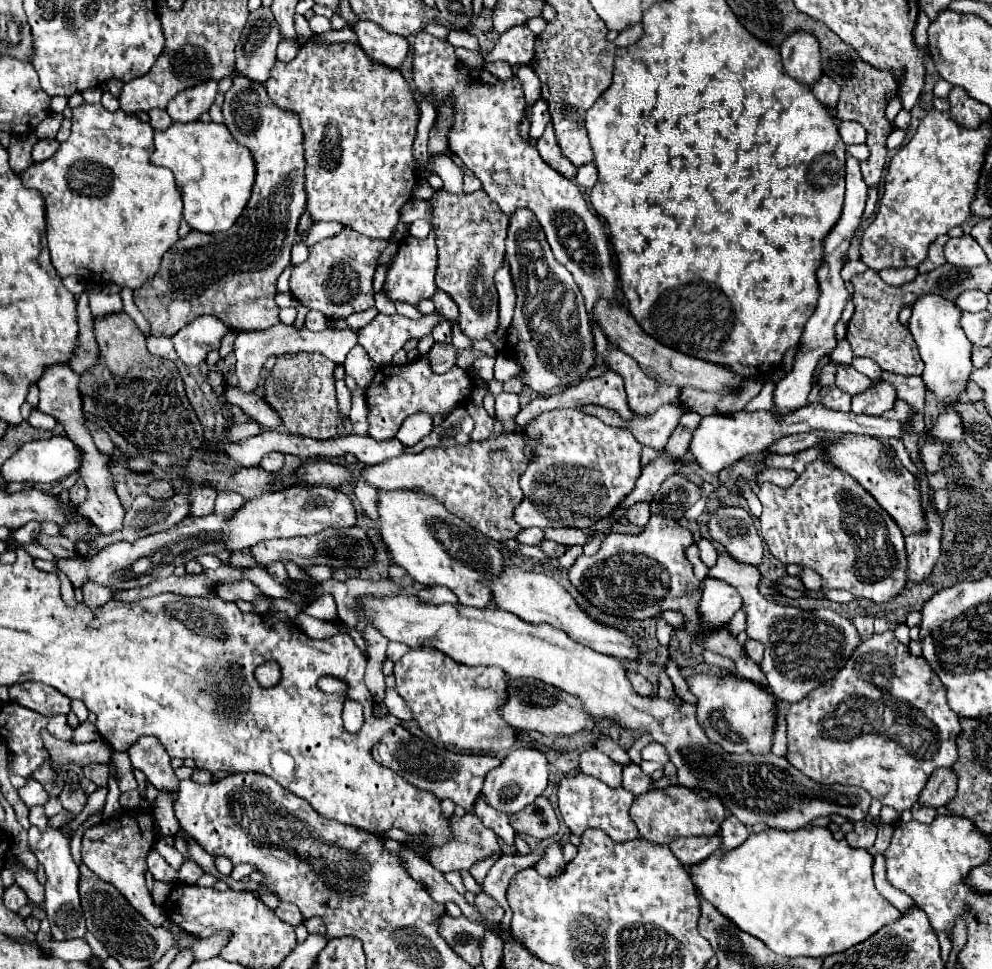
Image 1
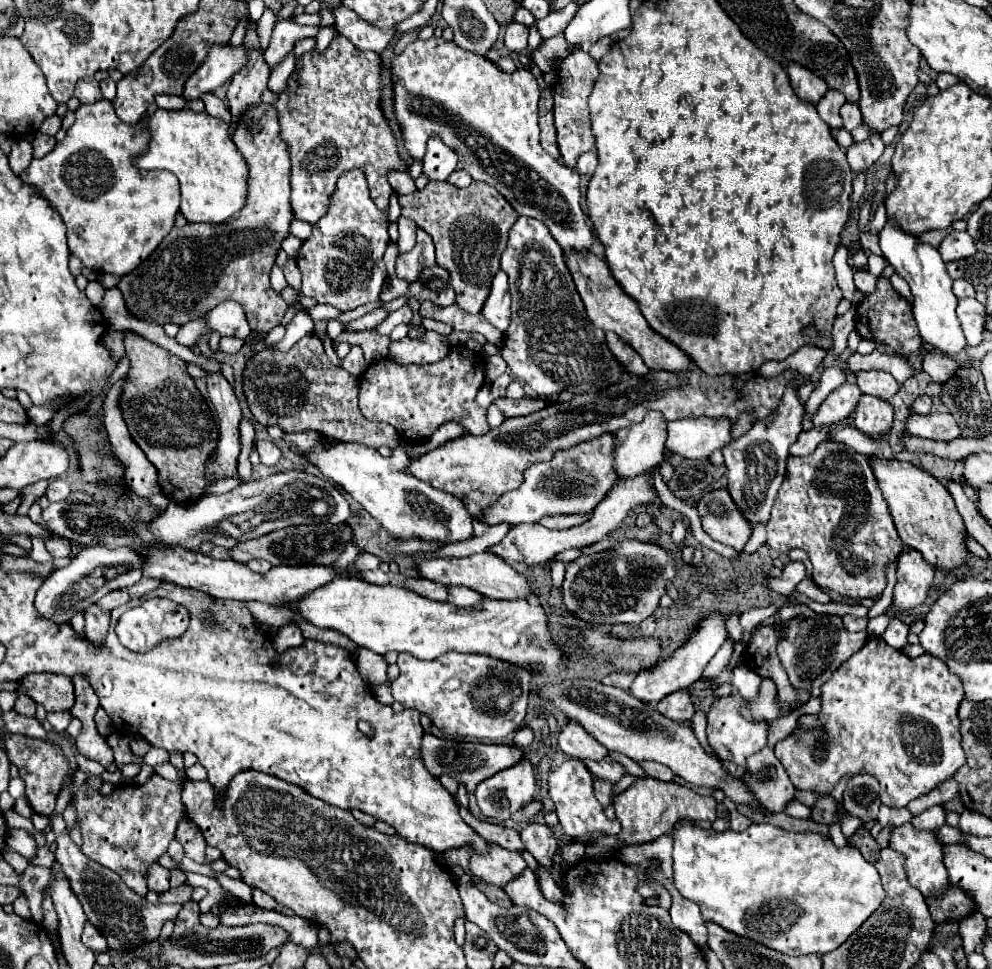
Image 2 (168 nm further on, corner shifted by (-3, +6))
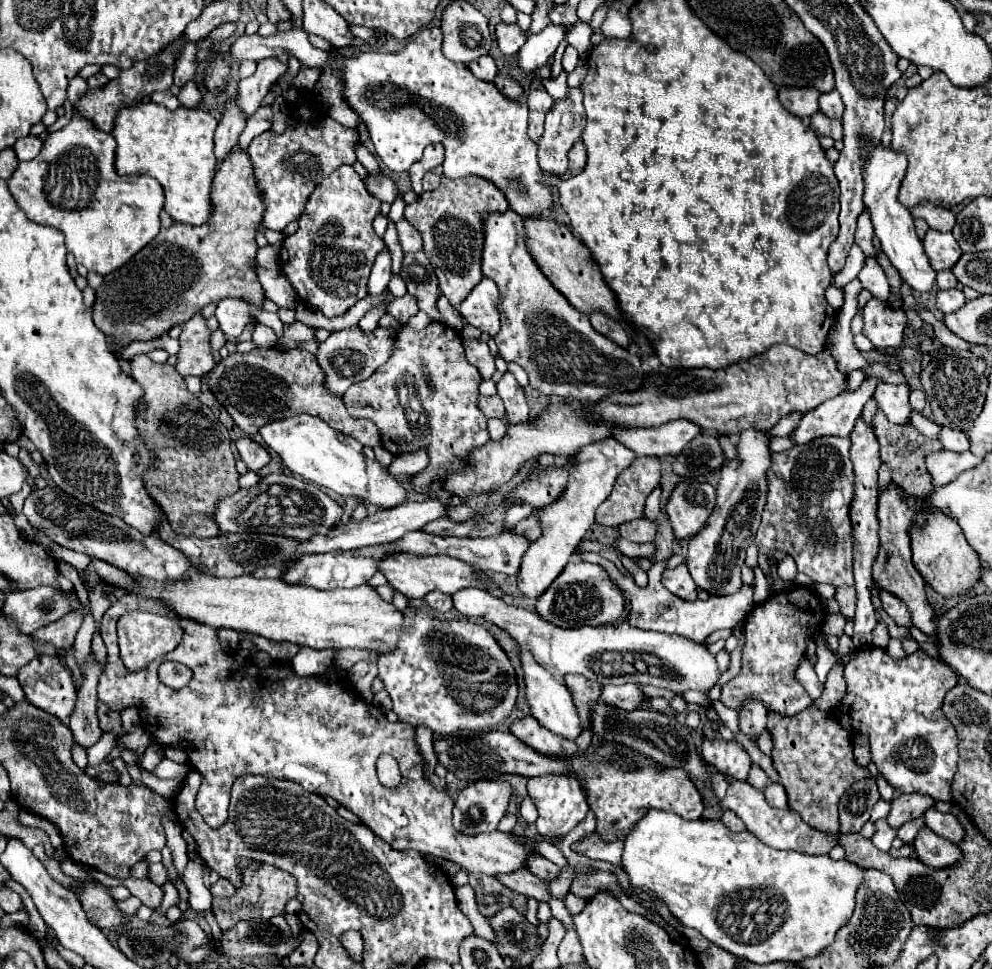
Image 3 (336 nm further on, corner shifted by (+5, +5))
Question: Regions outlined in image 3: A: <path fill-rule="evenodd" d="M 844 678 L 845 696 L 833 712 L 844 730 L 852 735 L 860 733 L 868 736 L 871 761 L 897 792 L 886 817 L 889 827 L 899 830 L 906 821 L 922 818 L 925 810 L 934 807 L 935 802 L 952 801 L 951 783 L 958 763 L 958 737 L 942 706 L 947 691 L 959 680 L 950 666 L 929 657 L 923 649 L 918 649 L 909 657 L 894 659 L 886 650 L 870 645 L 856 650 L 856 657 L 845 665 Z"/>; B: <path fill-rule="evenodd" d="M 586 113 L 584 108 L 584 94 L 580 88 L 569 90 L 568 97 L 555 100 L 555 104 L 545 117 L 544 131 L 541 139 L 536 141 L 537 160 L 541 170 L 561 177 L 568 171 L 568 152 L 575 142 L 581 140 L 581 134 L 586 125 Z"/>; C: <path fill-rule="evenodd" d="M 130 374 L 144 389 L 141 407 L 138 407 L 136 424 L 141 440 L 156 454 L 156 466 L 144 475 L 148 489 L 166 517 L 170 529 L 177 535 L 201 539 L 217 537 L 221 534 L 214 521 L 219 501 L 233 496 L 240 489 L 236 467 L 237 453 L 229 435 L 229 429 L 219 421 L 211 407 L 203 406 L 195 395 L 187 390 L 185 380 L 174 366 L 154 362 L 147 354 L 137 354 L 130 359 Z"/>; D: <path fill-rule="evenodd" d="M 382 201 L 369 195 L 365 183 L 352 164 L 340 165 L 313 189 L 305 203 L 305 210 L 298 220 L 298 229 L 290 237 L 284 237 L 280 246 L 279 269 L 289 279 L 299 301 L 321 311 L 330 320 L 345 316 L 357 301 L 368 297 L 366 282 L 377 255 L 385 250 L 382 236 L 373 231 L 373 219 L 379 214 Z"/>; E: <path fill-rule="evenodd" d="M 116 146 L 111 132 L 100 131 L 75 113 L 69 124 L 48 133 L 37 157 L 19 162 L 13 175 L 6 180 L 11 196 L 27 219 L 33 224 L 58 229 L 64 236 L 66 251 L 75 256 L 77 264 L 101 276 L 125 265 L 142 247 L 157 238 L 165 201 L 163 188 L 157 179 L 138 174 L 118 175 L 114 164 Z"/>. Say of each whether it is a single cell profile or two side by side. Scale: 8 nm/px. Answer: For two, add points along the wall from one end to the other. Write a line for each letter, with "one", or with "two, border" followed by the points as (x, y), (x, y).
A: two, border (897, 793), (916, 791), (920, 795), (928, 795), (935, 801)
B: one
C: one
D: one
E: one

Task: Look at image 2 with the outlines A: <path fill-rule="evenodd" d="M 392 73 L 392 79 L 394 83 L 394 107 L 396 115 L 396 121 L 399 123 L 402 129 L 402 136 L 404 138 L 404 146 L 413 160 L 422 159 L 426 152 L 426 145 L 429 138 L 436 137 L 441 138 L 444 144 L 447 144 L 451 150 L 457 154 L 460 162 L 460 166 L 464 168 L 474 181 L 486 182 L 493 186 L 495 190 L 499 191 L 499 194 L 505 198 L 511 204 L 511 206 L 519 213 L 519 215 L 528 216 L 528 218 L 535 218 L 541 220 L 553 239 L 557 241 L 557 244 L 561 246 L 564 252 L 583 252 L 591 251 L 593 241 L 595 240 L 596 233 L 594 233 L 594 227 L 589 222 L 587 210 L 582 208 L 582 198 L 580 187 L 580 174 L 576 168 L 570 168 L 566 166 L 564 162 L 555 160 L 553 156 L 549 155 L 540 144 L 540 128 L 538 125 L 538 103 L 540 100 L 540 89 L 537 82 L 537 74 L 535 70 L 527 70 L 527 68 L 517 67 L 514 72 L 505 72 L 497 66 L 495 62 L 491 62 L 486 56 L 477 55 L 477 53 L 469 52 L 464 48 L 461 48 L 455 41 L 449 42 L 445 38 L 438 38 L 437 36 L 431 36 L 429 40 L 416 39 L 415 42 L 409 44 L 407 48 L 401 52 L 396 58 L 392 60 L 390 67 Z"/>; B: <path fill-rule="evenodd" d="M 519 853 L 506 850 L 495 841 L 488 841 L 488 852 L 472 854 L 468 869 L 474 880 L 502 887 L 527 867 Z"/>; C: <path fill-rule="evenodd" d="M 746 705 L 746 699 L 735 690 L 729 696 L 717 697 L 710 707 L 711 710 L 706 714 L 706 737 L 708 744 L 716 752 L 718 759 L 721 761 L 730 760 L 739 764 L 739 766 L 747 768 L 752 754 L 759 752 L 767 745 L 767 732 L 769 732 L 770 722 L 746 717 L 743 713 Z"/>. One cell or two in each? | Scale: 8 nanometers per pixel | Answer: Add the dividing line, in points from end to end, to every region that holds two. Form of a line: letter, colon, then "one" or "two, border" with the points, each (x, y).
A: one
B: one
C: one

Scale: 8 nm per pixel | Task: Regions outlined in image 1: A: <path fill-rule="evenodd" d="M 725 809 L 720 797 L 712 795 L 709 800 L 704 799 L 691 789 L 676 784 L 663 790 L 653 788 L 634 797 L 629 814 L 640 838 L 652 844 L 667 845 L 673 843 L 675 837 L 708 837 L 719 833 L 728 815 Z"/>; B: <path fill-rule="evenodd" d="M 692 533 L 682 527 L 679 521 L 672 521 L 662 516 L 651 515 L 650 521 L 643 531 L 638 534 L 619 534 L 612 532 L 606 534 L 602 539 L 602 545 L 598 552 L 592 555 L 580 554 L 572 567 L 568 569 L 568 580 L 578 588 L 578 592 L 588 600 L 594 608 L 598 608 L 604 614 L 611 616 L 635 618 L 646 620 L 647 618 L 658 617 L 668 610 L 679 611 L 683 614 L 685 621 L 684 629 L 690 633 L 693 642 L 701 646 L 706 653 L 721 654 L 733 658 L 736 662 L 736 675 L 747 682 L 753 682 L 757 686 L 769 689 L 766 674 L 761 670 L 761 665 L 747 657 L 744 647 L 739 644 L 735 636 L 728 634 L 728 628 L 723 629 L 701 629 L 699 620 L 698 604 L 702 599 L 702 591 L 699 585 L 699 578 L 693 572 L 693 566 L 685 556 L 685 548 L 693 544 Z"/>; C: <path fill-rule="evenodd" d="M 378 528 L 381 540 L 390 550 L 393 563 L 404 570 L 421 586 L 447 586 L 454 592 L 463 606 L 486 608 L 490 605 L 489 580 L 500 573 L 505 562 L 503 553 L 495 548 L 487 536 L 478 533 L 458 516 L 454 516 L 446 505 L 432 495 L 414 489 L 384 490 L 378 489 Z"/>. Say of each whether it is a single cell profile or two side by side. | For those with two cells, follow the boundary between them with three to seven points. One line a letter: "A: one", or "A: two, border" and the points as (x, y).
A: one
B: one
C: one

